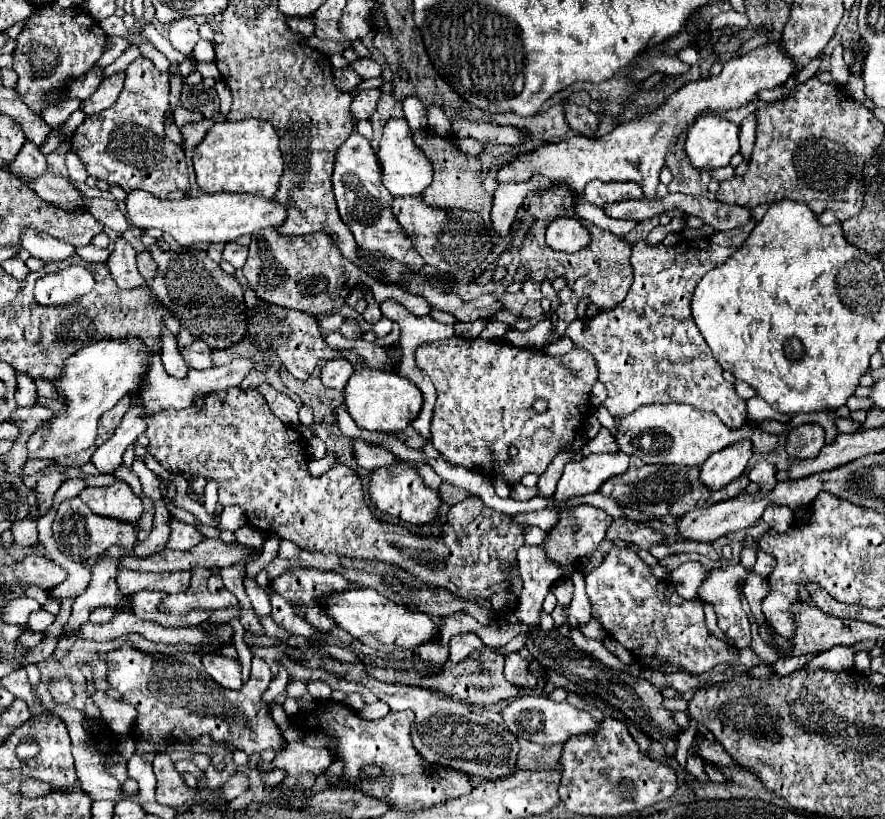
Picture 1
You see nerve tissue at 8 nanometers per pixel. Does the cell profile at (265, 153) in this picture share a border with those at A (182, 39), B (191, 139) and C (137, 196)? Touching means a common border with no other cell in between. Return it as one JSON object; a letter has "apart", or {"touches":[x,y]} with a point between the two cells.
{"A":"apart","B":{"touches":[204,135]},"C":{"touches":[238,193]}}

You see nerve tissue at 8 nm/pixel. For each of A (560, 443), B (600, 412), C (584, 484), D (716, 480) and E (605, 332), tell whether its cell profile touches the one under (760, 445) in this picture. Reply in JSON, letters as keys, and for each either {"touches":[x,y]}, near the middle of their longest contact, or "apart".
{"A":"apart","B":{"touches":[617,428]},"C":{"touches":[625,453]},"D":{"touches":[729,446]},"E":{"touches":[689,405]}}

